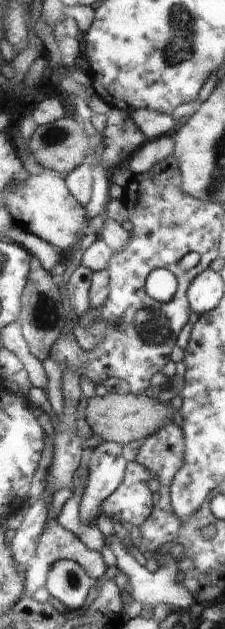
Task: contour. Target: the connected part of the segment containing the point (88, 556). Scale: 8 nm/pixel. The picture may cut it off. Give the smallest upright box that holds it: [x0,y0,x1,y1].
[26,494,108,594]

